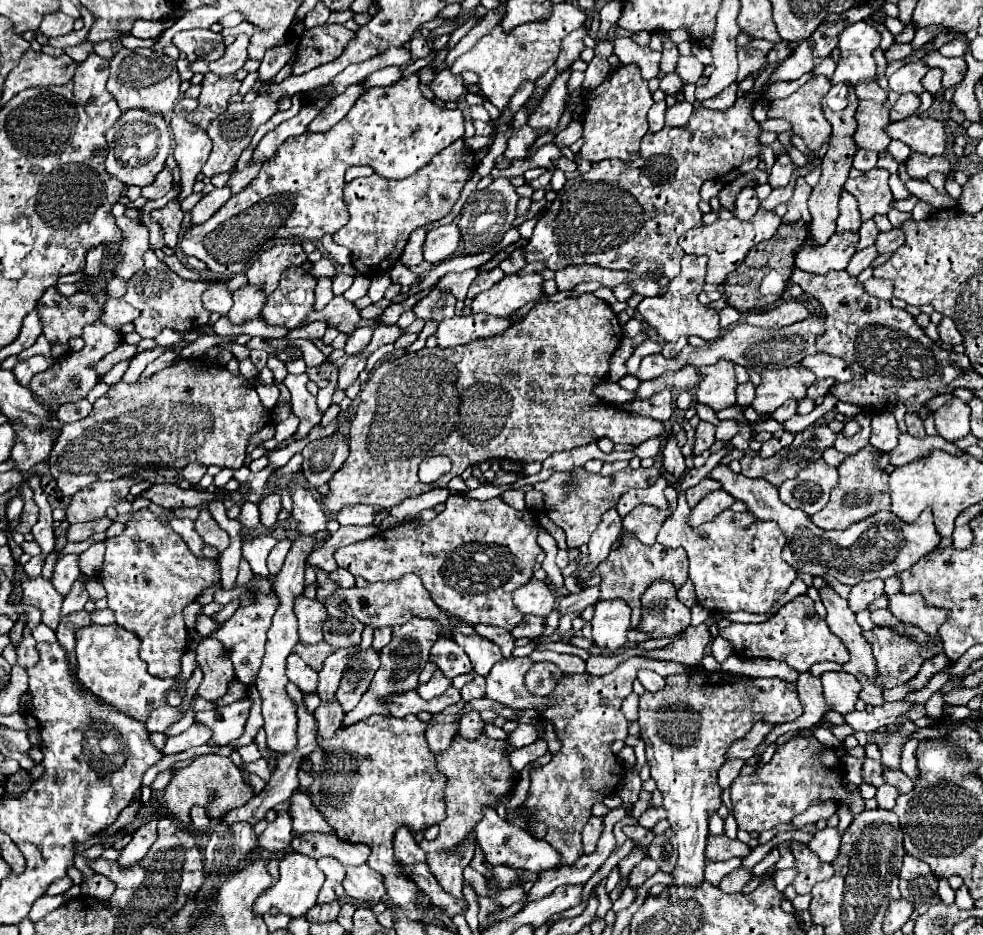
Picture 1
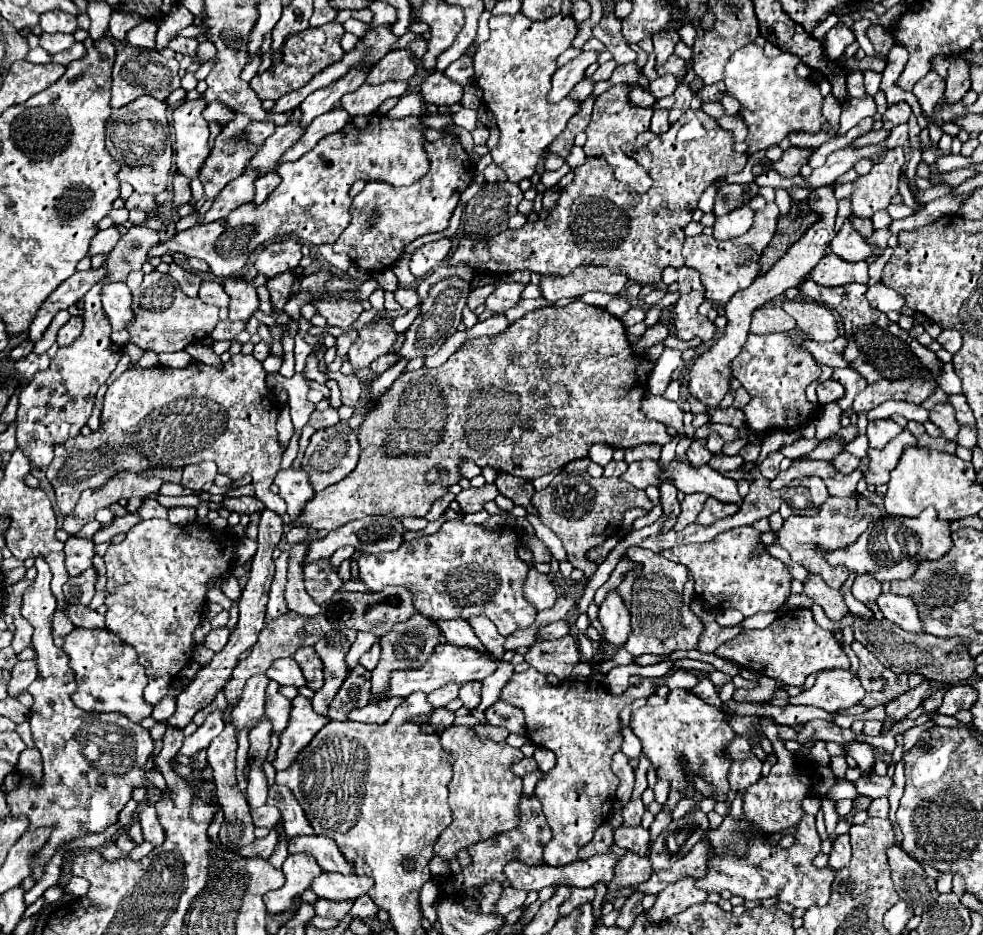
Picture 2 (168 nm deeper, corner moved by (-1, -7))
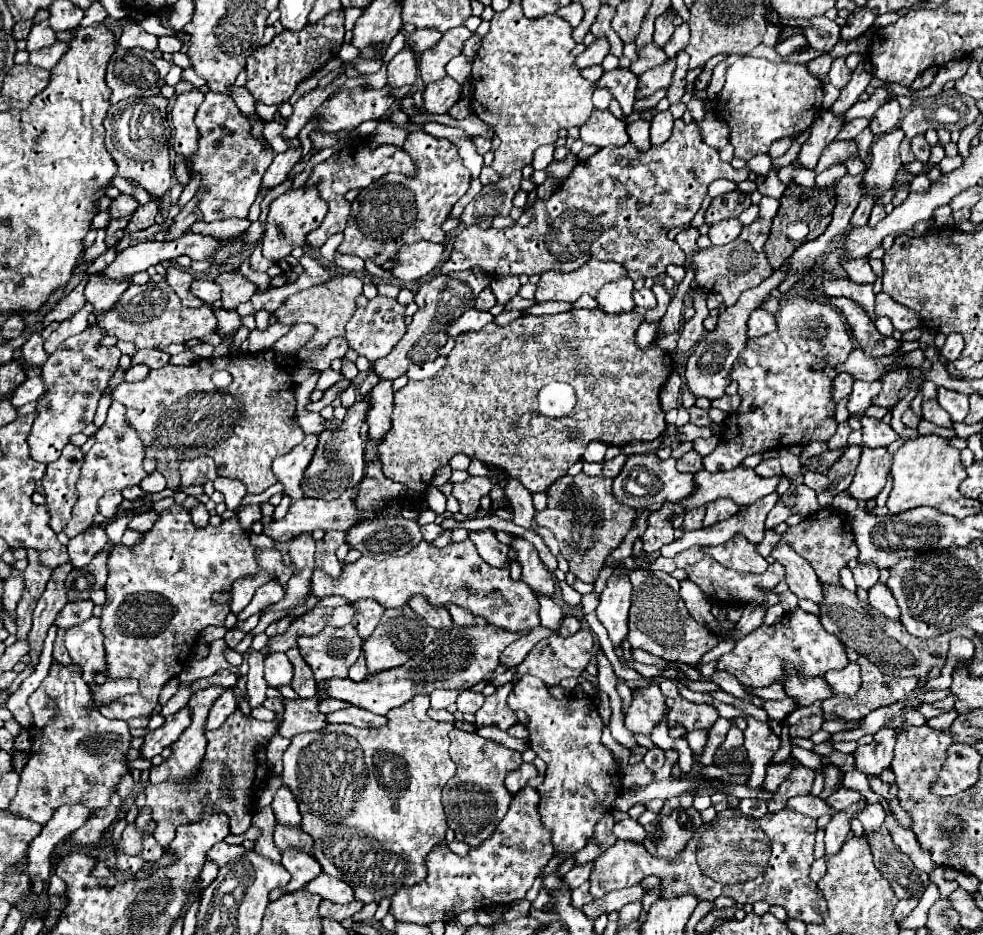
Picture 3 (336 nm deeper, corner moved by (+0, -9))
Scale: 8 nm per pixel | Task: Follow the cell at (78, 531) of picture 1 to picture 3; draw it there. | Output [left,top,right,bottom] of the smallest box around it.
[128,509,158,533]

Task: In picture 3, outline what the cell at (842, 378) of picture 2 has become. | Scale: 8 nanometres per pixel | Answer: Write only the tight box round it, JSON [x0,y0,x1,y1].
[848,381,880,415]

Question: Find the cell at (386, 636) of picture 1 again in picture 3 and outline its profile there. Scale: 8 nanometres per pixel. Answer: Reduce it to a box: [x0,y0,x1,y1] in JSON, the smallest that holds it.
[348,655,368,681]

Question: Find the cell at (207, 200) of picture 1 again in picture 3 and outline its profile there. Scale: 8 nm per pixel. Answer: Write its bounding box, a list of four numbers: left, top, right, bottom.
[190,91,274,221]

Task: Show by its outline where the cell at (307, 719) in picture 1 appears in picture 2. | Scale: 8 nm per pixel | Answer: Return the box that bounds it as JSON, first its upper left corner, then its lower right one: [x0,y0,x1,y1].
[273,695,329,769]

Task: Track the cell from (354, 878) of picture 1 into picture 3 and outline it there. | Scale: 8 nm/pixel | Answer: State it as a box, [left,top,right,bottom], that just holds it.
[306,873,354,903]

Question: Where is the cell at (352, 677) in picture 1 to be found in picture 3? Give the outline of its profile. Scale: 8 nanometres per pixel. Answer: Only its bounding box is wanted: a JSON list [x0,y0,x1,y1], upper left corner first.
[318,699,350,715]

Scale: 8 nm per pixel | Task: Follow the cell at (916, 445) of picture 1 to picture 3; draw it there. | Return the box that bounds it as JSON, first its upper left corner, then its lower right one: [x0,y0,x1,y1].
[850,447,892,501]

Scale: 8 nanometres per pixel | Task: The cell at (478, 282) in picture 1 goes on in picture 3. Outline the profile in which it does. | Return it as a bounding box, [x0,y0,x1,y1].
[474,289,496,311]

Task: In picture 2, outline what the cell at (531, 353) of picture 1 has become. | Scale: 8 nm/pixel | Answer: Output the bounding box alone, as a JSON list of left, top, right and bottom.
[291,301,671,531]

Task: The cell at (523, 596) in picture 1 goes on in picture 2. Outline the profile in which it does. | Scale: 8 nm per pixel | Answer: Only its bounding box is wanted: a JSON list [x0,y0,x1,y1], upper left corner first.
[525,569,557,611]

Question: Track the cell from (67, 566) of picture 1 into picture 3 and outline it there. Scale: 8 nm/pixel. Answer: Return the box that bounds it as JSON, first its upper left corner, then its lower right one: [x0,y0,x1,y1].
[68,525,108,569]

